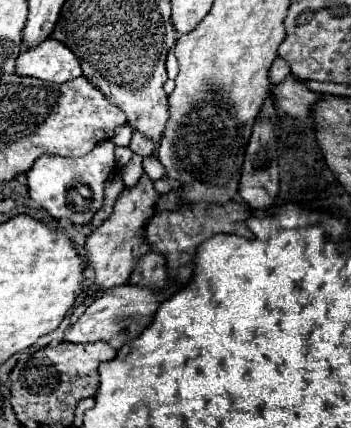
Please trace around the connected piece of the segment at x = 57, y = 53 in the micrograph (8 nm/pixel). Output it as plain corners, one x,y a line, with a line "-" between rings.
46,39
40,45
30,47
18,55
16,73
22,77
66,83
82,75
82,69
80,61
68,47
56,43
54,39

